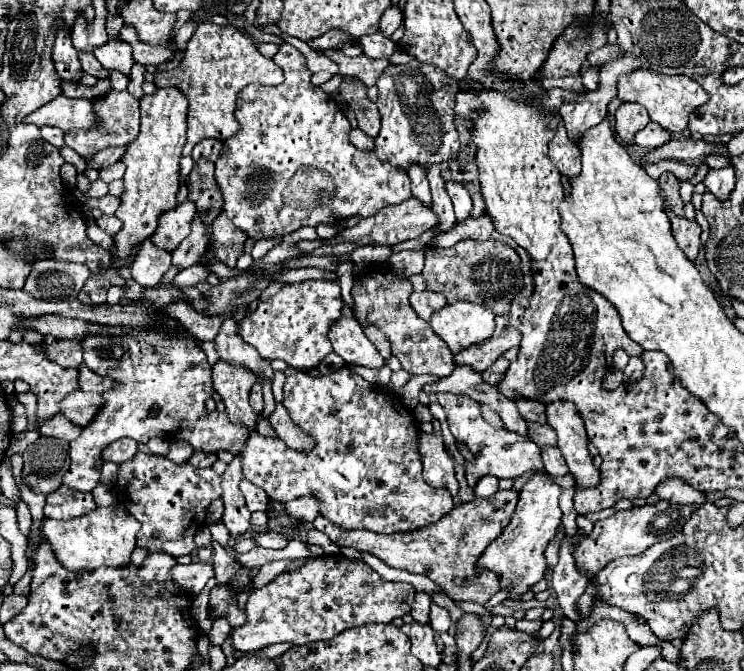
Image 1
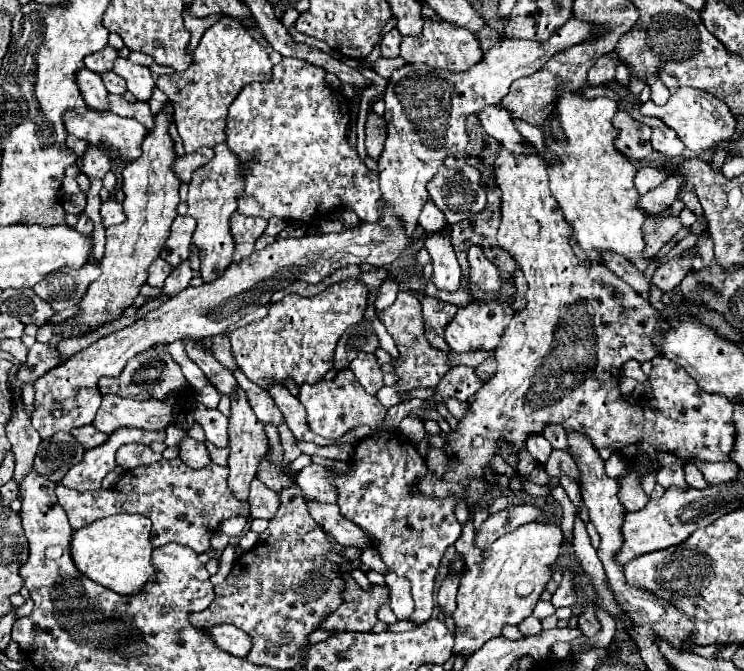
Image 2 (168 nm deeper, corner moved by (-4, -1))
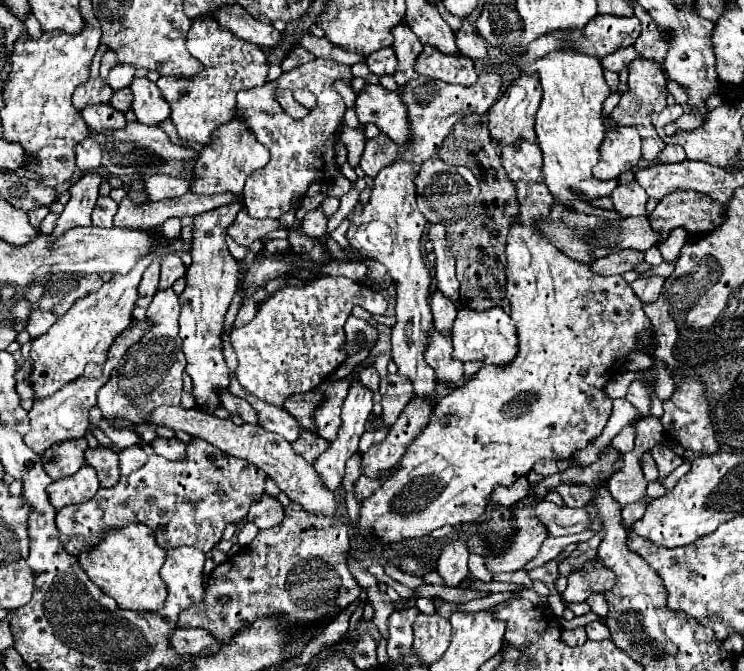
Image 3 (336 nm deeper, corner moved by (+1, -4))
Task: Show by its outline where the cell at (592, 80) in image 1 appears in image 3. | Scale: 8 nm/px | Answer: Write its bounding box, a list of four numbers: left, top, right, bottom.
[602,46,638,72]

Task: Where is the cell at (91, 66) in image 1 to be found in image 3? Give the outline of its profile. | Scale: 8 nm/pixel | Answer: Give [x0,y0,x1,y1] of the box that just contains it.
[110,88,132,112]

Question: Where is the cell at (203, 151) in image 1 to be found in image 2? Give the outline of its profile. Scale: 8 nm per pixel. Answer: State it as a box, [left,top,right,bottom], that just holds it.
[173,147,215,181]

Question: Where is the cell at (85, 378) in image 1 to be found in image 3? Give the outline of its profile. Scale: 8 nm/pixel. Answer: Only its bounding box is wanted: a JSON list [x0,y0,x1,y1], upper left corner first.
[98,290,186,442]

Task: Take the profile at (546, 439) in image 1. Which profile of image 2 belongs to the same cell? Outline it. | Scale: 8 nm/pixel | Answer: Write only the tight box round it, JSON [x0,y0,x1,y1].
[545,449,579,479]

